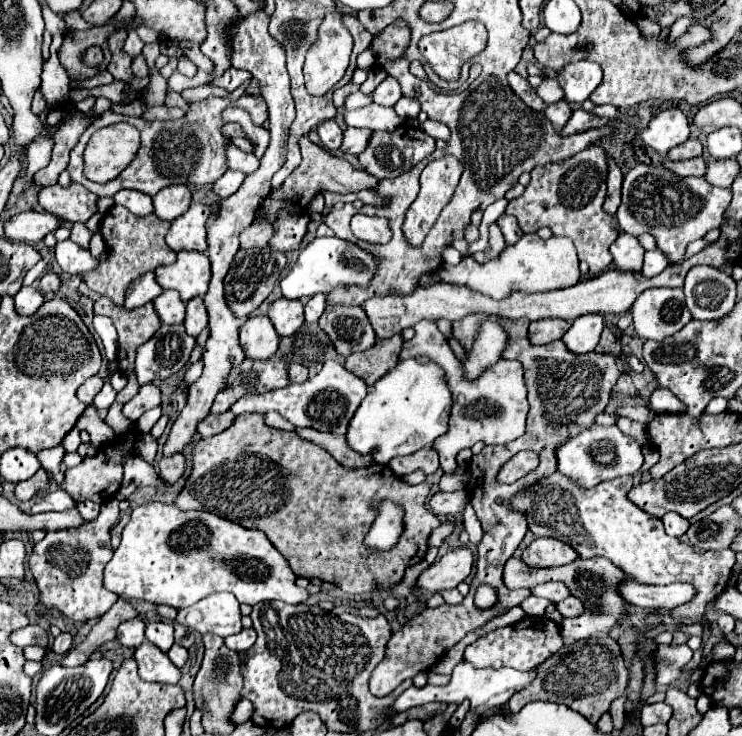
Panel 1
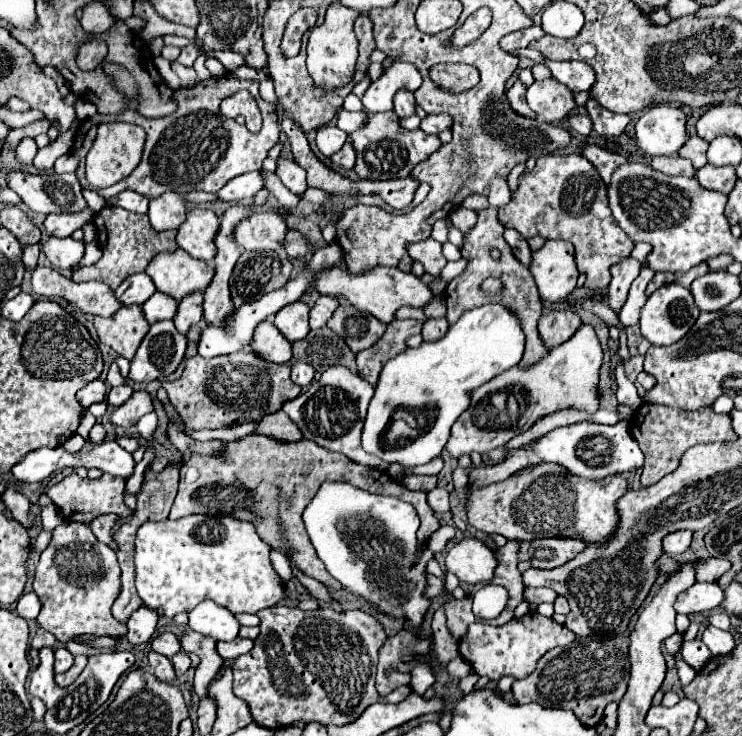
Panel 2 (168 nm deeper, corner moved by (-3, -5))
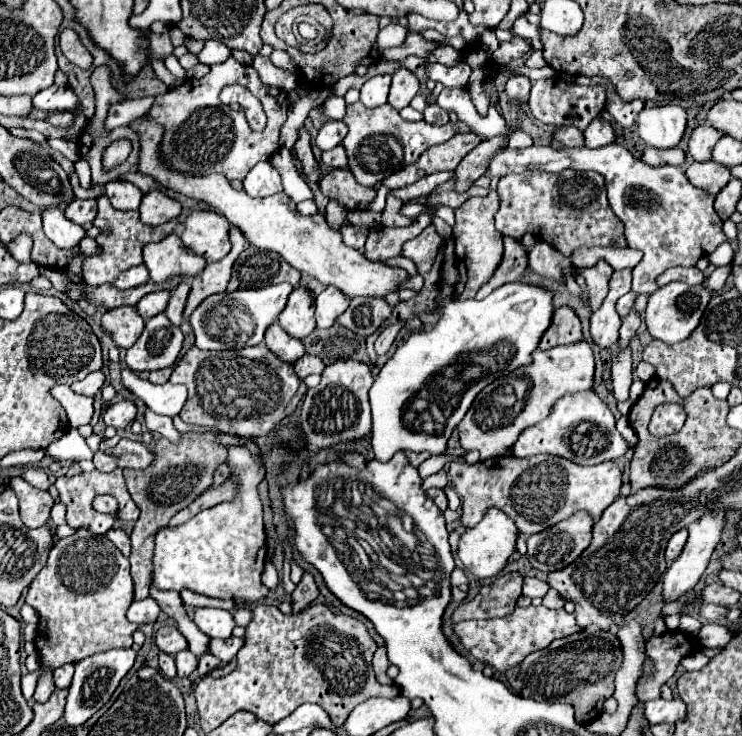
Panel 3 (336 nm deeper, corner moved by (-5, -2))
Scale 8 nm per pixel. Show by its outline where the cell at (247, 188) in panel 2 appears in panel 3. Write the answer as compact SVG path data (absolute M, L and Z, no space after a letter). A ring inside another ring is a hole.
M262 161L250 169L244 179L244 191L250 197L270 197L282 191L282 177L268 161Z

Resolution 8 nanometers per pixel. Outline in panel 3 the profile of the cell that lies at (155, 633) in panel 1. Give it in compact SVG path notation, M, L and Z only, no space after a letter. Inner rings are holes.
M160 627L156 633L156 645L160 651L172 653L172 655L188 649L186 637L176 627Z

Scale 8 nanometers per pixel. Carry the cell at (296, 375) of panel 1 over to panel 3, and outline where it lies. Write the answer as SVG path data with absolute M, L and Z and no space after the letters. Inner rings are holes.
M304 355L302 359L298 359L294 363L294 369L296 369L298 377L306 379L312 373L322 373L324 371L324 363L318 357L314 357L314 355Z

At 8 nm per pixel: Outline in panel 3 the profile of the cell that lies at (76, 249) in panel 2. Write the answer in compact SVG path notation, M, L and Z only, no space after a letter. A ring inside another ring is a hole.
M46 207L42 211L42 223L46 237L60 249L72 249L86 235L86 231L72 223L60 207Z

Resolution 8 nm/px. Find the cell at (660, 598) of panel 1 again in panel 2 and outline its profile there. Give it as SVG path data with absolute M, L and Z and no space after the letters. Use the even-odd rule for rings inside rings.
M702 582L702 584L694 584L688 590L680 592L676 602L674 602L674 610L678 614L706 612L706 610L712 610L712 608L720 606L722 600L724 600L724 592L718 584Z

